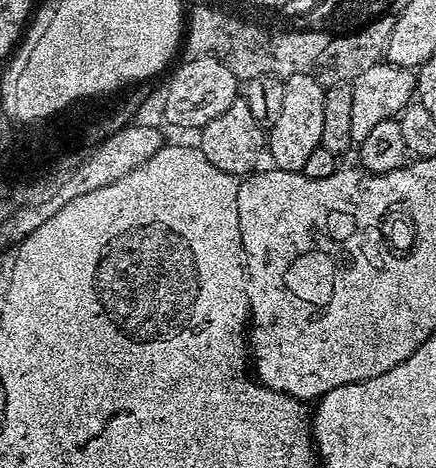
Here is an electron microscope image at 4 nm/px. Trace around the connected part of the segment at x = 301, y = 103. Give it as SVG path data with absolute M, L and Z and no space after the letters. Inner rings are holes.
M312 73L291 75L285 79L283 109L273 126L267 130L267 158L279 170L304 171L311 152L321 145L323 136L323 96L325 88Z

